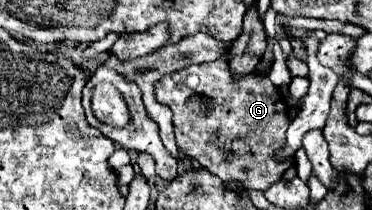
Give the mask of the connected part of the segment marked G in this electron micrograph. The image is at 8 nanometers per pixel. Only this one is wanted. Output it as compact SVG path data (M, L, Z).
M221 58L215 62L189 66L181 72L163 76L155 86L155 96L159 102L171 106L173 110L173 130L177 148L185 156L197 160L211 174L219 176L223 182L237 180L247 190L267 190L293 164L293 156L283 162L273 160L273 152L277 152L277 148L285 144L285 130L291 120L289 120L289 108L281 92L273 86L269 74L265 74L263 70L255 70L249 76L237 78L231 74L229 62Z

